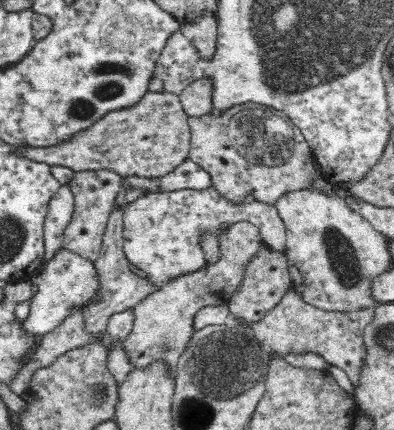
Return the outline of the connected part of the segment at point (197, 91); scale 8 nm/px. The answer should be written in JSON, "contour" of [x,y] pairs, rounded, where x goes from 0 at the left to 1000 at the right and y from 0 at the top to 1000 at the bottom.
{"contour":[[[508,181],[472,198],[454,219],[464,258],[487,274],[508,274],[541,260],[530,181]]]}

